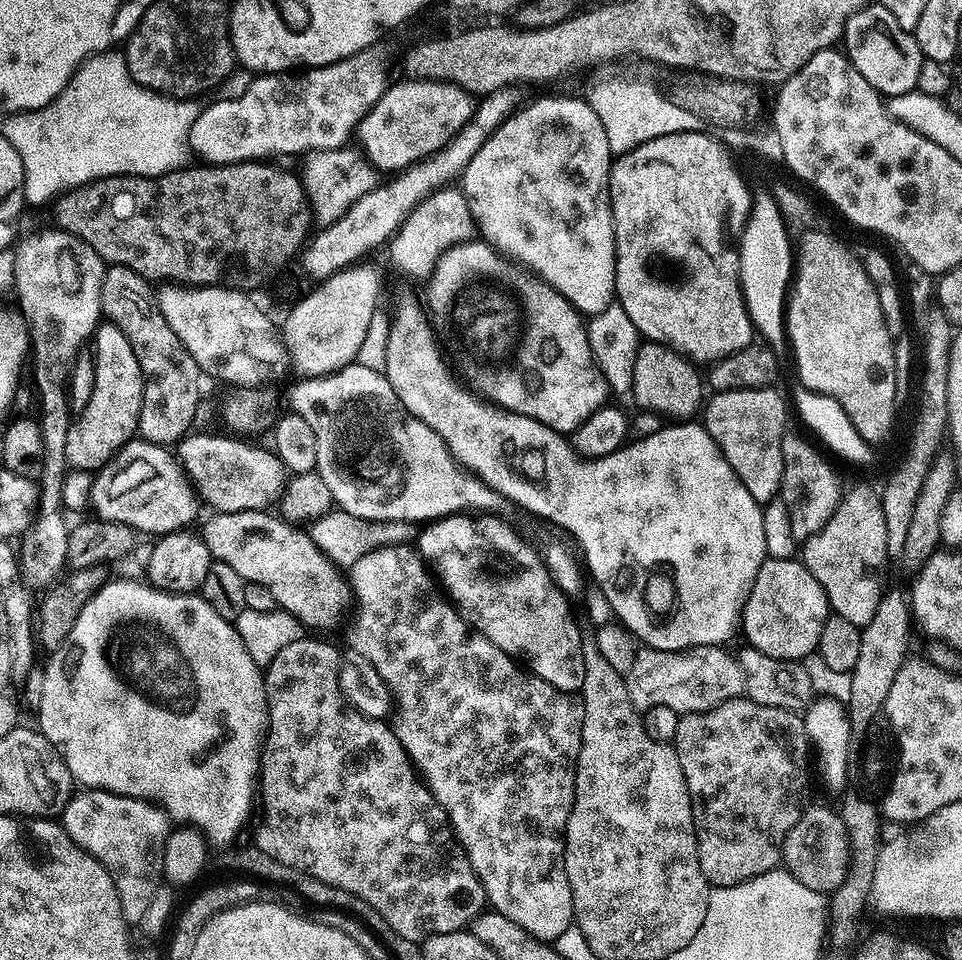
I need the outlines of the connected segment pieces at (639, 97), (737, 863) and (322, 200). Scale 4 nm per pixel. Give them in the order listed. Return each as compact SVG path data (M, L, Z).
M604 80L586 93L586 99L602 121L602 130L606 130L606 142L610 142L613 157L642 146L642 142L650 142L666 134L694 132L698 128L696 114L676 104L672 98L664 97L644 80Z
M735 696L705 712L681 715L674 747L692 799L696 853L712 888L738 886L781 863L783 840L806 809L810 741L804 721L785 708L762 706L747 696Z
M352 146L321 148L303 157L302 183L304 192L308 196L308 207L312 209L317 225L332 224L338 218L342 218L342 214L346 214L351 204L358 202L362 194L375 188L378 183L377 169L373 167L363 151L353 148Z

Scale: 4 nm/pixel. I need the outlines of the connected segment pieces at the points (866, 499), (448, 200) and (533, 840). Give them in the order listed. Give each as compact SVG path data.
M860 484L841 495L840 504L826 526L802 544L802 563L826 590L829 609L860 629L874 617L886 592L884 575L890 565L886 540L881 493L868 484Z
M456 186L435 189L422 203L417 204L400 225L389 243L393 262L406 274L427 279L441 255L458 244L468 243L476 227L469 203L463 191Z
M400 544L374 549L351 566L350 585L356 613L348 628L347 647L362 654L362 658L366 658L366 662L370 662L370 666L374 666L378 674L382 674L382 682L386 682L391 690L394 697L394 717L396 716L394 731L398 742L402 742L417 773L432 792L432 797L448 815L448 823L452 825L459 847L468 855L476 877L482 882L491 911L506 914L510 922L522 926L522 930L526 930L536 940L555 942L562 930L573 927L574 924L572 891L564 869L564 831L570 818L576 789L576 759L580 749L580 727L584 721L583 700L571 692L559 692L557 688L550 686L550 682L538 678L532 671L521 667L513 657L498 650L498 646L494 646L490 638L486 638L481 632L470 630L468 621L457 612L455 604L442 595L433 573L415 547Z

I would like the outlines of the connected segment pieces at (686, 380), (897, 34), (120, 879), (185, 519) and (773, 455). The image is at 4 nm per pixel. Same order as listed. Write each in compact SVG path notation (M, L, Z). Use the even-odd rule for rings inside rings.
M641 343L634 358L634 382L630 393L636 399L636 408L656 412L672 422L684 422L701 411L706 400L706 384L699 376L697 365L687 356L668 347L667 344ZM669 416L669 417L668 417Z
M879 2L866 3L863 8L858 9L849 18L844 28L842 48L848 57L848 61L854 66L854 70L858 70L858 74L862 74L862 78L866 78L866 82L870 82L870 86L874 86L874 90L885 98L913 91L918 82L919 71L922 69L925 60L924 55L920 53L920 47L915 35L902 30L902 26L898 26L898 22L890 14L890 10L883 8Z
M97 788L80 790L73 795L69 804L64 807L62 823L66 834L82 850L86 850L110 874L114 886L118 890L118 902L122 906L122 914L129 925L138 926L145 909L153 901L154 892L162 884L162 854L166 846L166 838L170 831L170 821L163 808L151 804L149 800L139 800L129 796L119 796L113 792L103 792Z
M139 438L129 440L127 446L116 453L110 467L105 466L95 473L92 508L96 512L93 513L101 520L130 526L137 533L149 532L152 538L187 529L202 504L185 468L168 452L171 451L162 444L151 444Z
M775 387L735 388L712 392L702 408L702 423L722 450L726 462L738 474L742 486L750 490L750 498L765 506L779 497L782 486L782 438L786 431L788 408Z

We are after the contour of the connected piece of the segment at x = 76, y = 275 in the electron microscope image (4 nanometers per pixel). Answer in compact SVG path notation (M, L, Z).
M59 226L51 227L32 232L15 245L13 272L14 293L20 299L18 308L30 329L34 360L36 356L36 388L40 394L38 423L44 443L44 469L38 481L40 507L31 528L19 541L18 555L25 581L42 582L44 586L51 585L65 571L68 562L70 524L64 521L60 499L64 496L66 434L74 416L68 413L68 392L64 383L80 347L93 339L101 323L100 287L106 267L104 259L82 238Z

